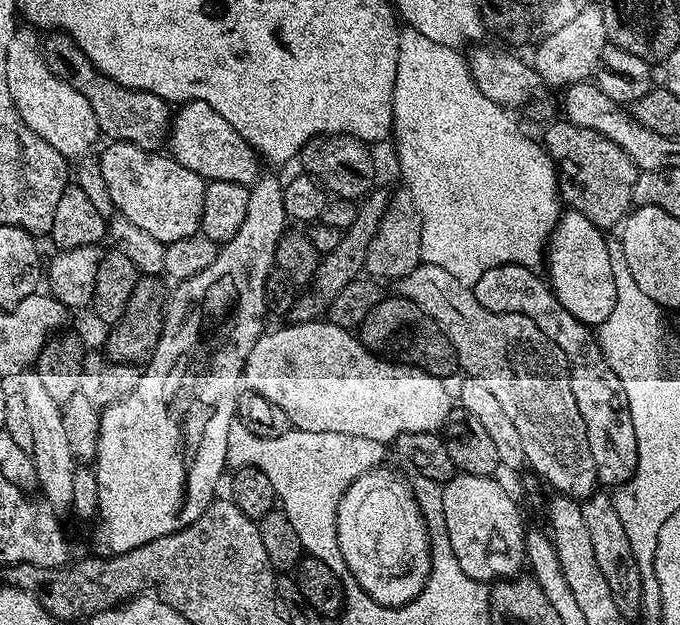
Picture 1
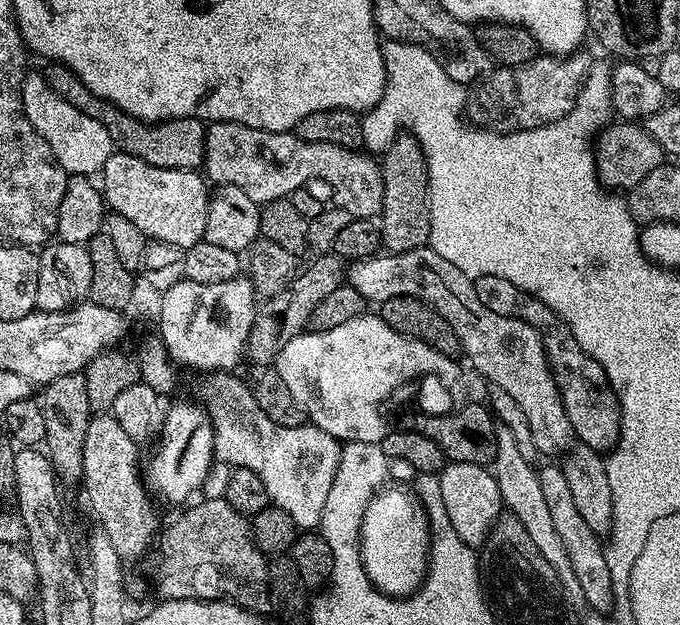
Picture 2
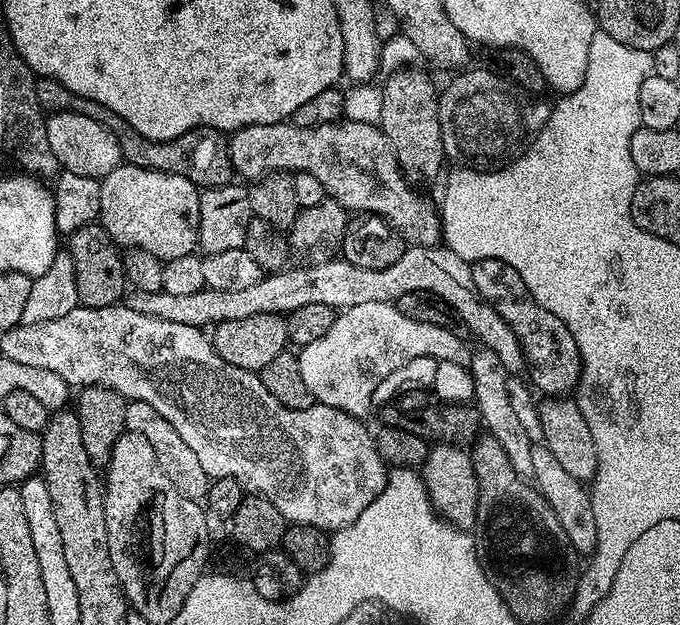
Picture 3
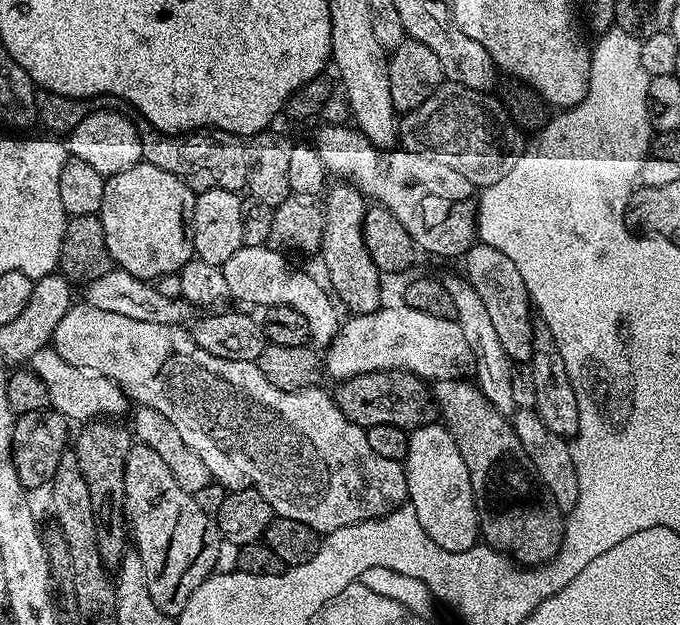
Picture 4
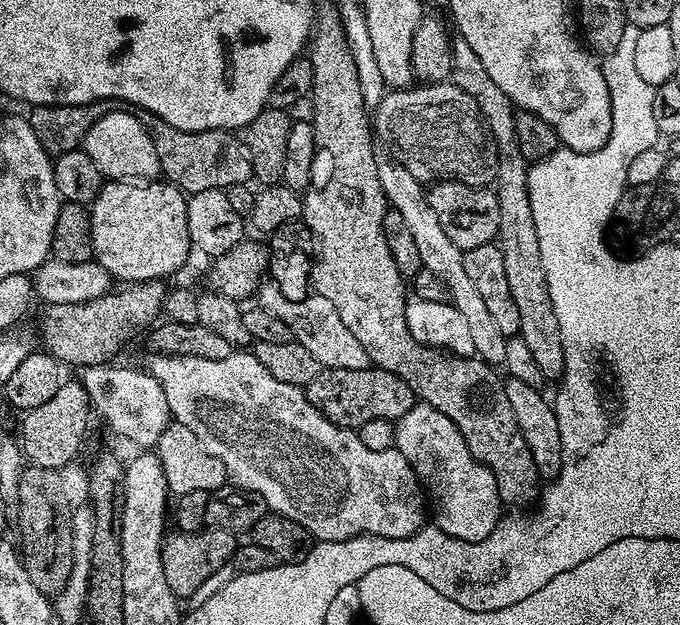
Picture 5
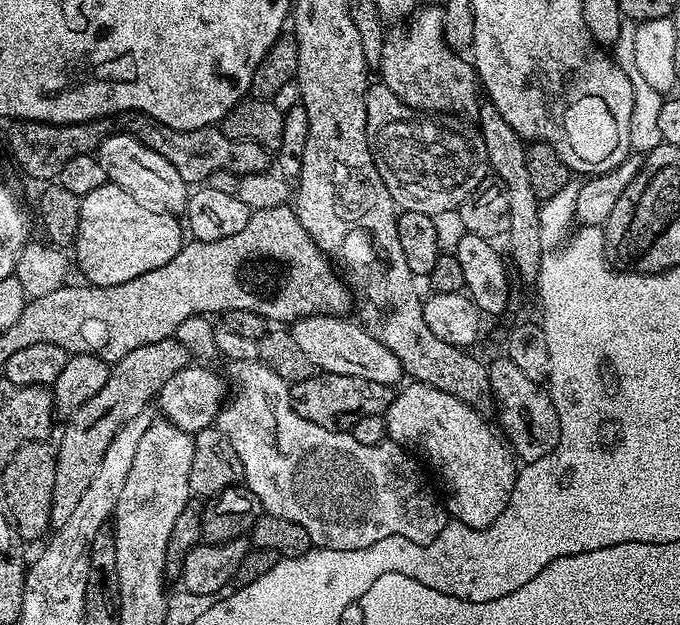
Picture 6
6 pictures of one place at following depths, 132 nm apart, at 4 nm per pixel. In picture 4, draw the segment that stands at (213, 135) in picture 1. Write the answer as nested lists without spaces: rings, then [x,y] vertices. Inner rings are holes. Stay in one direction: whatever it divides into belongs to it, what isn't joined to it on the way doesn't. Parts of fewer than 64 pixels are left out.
[[[321,123],[316,132],[314,146],[324,163],[324,169],[333,177],[347,182],[356,188],[365,198],[378,202],[379,207],[389,208],[406,226],[406,234],[412,236],[417,249],[421,253],[429,252],[432,256],[456,256],[463,258],[472,245],[477,243],[476,235],[476,206],[478,203],[478,189],[471,184],[458,170],[450,170],[450,166],[442,166],[442,162],[434,162],[417,152],[399,150],[381,150],[375,148],[355,127],[348,124]]]

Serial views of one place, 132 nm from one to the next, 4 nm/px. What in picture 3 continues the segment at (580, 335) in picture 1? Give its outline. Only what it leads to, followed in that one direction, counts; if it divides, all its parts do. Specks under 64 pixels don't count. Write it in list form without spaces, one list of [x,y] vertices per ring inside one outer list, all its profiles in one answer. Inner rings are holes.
[[[477,260],[472,264],[472,277],[474,286],[478,286],[478,294],[482,294],[485,302],[498,310],[506,326],[514,330],[524,351],[527,379],[531,387],[537,393],[544,392],[540,394],[571,393],[580,383],[580,355],[574,334],[566,330],[562,318],[554,318],[546,306],[536,301],[518,270],[514,270],[514,266],[506,266],[506,262]]]

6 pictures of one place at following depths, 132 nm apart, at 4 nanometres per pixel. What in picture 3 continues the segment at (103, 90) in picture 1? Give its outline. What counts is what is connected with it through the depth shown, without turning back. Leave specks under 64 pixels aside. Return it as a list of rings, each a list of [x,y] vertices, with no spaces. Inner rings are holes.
[[[37,79],[36,97],[45,113],[73,112],[74,114],[86,114],[86,118],[94,118],[94,122],[98,122],[103,128],[111,130],[120,142],[120,155],[125,164],[197,178],[196,176],[211,170],[216,155],[219,152],[221,155],[222,152],[222,144],[216,141],[218,139],[217,133],[210,128],[196,128],[194,131],[182,134],[173,140],[147,140],[145,136],[138,134],[138,130],[134,130],[134,126],[130,126],[126,122],[126,118],[118,118],[118,114],[114,114],[114,110],[110,110],[110,106],[102,106],[102,102],[82,98],[78,94],[74,94],[74,90],[66,90],[66,86],[62,86],[62,82],[57,80]]]

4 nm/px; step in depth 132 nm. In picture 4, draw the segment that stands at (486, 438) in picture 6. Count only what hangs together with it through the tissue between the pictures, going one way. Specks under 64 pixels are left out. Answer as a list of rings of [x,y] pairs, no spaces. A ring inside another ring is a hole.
[[[419,435],[408,437],[408,500],[416,511],[418,522],[422,522],[422,530],[431,536],[439,536],[441,547],[447,552],[465,552],[477,547],[480,535],[480,517],[476,510],[476,497],[472,495],[472,483],[468,481],[468,471],[464,465],[462,454],[451,438],[444,440],[424,440],[420,444]]]

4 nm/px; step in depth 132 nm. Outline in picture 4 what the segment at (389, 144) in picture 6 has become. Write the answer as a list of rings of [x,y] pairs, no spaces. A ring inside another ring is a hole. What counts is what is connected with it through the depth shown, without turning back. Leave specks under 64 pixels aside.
[[[451,82],[441,84],[434,94],[430,94],[430,98],[426,98],[426,102],[422,102],[422,106],[403,113],[398,124],[398,140],[407,151],[422,154],[434,162],[442,162],[442,166],[450,166],[450,170],[458,170],[462,178],[480,190],[489,188],[514,170],[514,162],[518,162],[526,147],[524,136],[525,133],[512,121],[511,114],[504,109],[504,101],[499,95],[470,90]]]

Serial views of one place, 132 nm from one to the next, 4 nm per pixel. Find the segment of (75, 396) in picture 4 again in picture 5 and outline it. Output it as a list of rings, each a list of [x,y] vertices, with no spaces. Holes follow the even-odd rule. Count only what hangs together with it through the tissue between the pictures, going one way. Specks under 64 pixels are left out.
[[[115,364],[83,365],[78,376],[87,392],[89,405],[120,437],[148,450],[160,440],[162,430],[171,421],[169,404],[161,384],[147,371],[140,371]]]

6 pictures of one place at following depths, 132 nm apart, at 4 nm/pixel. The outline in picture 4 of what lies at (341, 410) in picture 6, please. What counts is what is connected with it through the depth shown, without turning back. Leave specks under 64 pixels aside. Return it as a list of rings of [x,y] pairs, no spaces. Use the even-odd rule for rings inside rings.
[[[411,370],[391,372],[367,372],[353,380],[335,385],[336,404],[362,429],[370,426],[398,426],[405,430],[420,430],[424,424],[424,384],[425,381]]]

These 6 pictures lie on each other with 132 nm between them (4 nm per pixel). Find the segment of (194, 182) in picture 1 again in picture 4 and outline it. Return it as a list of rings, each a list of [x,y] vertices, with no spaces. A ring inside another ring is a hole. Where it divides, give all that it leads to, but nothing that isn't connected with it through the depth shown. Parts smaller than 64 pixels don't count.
[[[147,162],[130,166],[130,170],[122,170],[122,174],[107,177],[98,215],[102,222],[102,234],[106,234],[106,250],[113,265],[149,282],[155,282],[171,272],[179,273],[180,268],[186,266],[186,262],[194,256],[186,214],[190,214],[195,205],[193,189],[185,180],[179,180],[174,174]]]

